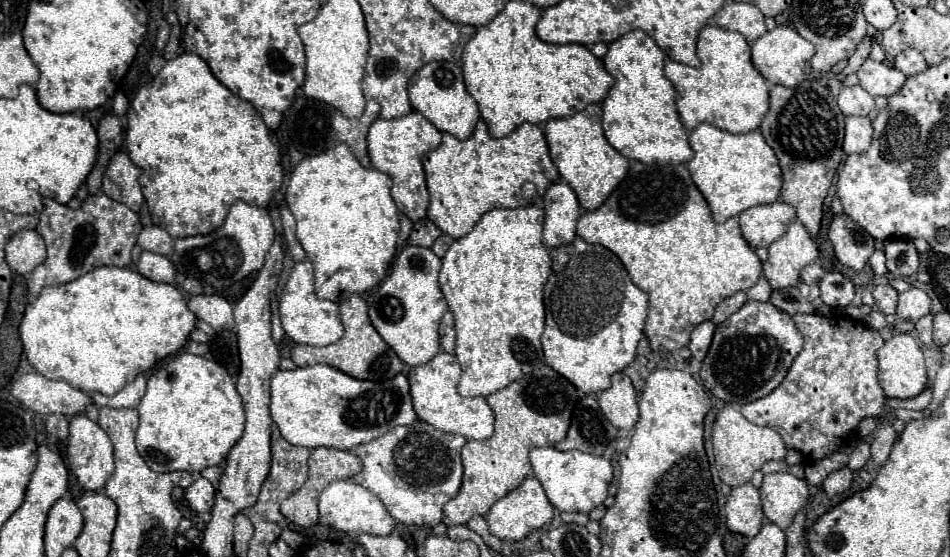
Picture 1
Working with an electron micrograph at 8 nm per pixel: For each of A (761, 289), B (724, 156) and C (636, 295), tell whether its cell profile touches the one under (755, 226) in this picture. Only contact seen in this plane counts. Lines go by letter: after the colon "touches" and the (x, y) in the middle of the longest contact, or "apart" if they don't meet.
A: apart
B: touches (757, 205)
C: apart

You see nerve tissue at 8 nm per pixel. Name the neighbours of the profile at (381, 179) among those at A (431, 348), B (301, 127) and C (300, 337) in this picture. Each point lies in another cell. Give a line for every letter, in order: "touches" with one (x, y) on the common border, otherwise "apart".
A: touches (389, 269)
B: touches (349, 151)
C: touches (314, 285)

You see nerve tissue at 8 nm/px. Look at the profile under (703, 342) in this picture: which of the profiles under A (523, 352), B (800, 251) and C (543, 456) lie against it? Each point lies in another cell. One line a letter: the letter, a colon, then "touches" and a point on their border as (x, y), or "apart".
A: apart
B: apart
C: apart

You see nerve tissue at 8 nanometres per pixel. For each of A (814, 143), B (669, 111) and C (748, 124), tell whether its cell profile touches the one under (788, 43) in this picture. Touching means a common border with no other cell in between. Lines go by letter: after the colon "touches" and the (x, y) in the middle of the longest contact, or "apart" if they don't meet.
A: touches (789, 86)
B: apart
C: touches (755, 67)

